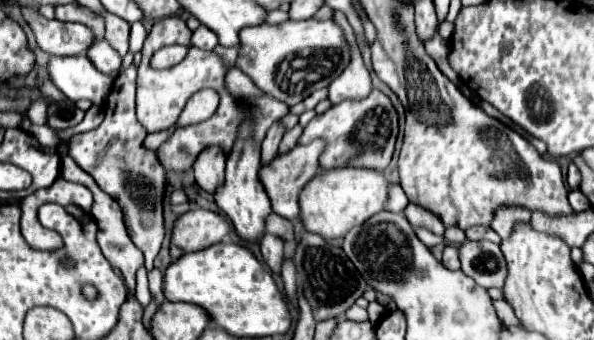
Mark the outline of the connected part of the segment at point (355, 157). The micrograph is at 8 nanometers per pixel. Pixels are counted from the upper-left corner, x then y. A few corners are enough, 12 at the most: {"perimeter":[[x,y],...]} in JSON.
{"perimeter":[[372,89],[316,115],[300,145],[326,139],[322,169],[384,171],[398,137],[392,101]]}

